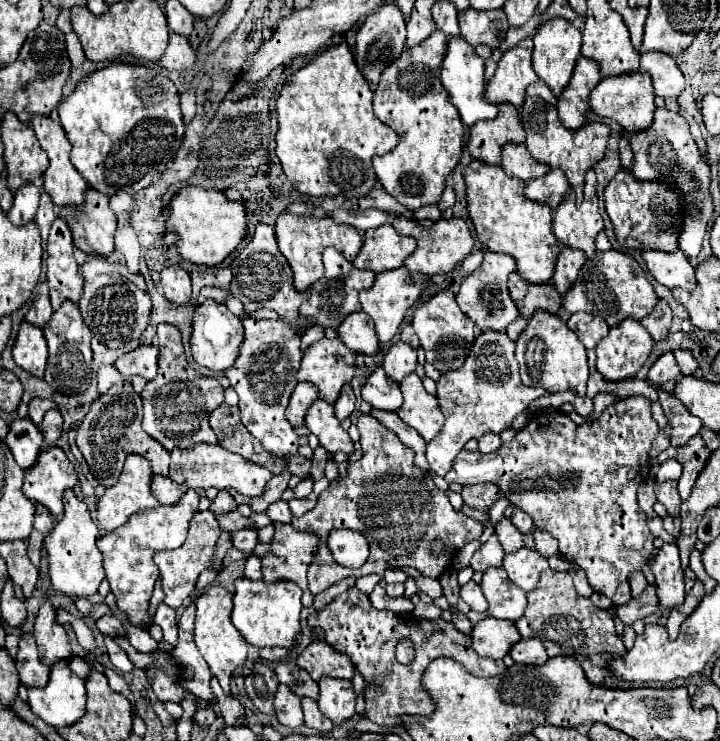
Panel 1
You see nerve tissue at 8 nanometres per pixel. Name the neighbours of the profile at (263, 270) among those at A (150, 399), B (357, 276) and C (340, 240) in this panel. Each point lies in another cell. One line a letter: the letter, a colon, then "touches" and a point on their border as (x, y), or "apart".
A: apart
B: touches (303, 301)
C: touches (287, 262)

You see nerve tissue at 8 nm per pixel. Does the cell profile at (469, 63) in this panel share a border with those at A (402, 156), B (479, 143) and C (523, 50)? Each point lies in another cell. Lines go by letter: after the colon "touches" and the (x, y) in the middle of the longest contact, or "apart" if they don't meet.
A: touches (445, 89)
B: touches (486, 120)
C: touches (486, 99)

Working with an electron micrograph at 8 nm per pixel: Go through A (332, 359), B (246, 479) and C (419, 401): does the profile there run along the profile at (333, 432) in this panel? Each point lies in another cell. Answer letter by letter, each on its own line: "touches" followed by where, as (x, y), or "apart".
A: touches (326, 401)
B: apart
C: apart

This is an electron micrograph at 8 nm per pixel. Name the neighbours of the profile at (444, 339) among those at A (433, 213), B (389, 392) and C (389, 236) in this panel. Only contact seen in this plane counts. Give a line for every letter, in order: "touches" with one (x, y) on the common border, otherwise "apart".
A: apart
B: apart
C: apart

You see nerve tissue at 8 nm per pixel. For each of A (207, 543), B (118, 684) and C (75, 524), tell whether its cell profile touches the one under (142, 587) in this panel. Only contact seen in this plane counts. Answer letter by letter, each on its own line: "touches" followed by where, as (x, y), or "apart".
A: touches (173, 548)
B: apart
C: touches (102, 556)

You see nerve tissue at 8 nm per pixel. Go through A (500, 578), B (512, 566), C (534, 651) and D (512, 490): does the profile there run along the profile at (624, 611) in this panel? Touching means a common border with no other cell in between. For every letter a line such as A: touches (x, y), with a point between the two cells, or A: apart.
A: apart
B: apart
C: apart
D: touches (624, 603)

